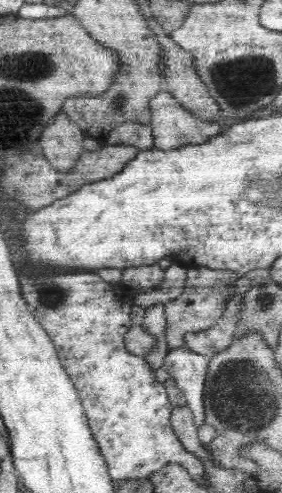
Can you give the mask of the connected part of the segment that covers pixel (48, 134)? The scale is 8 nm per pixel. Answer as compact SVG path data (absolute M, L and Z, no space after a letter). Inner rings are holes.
M62 112L41 132L38 142L45 159L62 173L74 169L84 151L86 133Z

